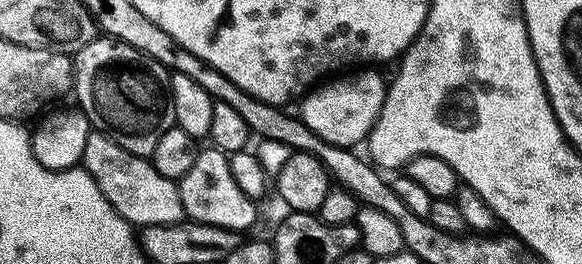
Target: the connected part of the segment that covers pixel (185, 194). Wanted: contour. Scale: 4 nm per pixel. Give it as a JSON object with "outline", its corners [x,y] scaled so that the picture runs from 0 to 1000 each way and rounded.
{"outline":[[[356,557],[340,583],[335,629],[321,655],[309,697],[320,826],[356,856],[383,860],[411,886],[423,886],[442,845],[443,773],[414,723],[400,670],[392,583]]]}

